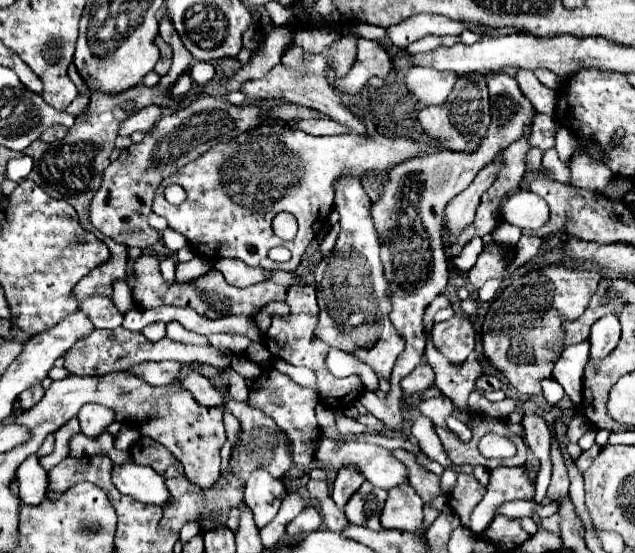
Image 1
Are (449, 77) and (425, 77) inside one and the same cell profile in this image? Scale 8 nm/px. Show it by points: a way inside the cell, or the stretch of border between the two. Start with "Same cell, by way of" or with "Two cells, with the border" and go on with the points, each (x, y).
Same cell, by way of (440, 85)

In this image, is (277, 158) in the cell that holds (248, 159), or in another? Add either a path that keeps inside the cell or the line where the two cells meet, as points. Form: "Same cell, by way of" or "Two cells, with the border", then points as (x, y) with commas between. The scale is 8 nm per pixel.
Same cell, by way of (263, 159)

